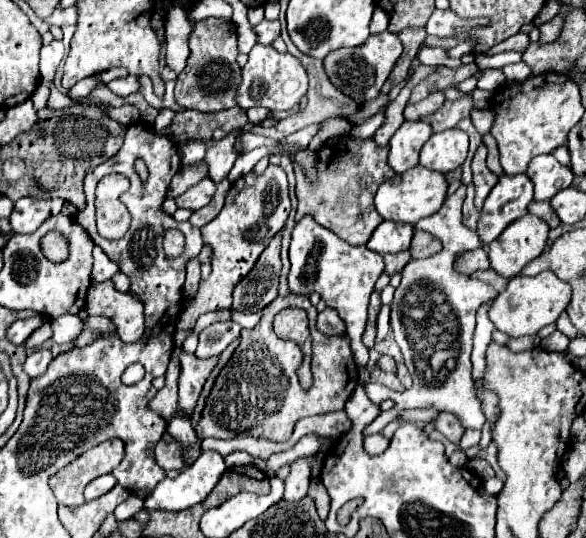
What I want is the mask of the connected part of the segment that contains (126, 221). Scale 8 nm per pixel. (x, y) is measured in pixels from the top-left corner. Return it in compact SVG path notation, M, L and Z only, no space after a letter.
M106 175L96 187L96 227L106 239L120 239L130 227L130 213L120 201L128 185L124 175Z

